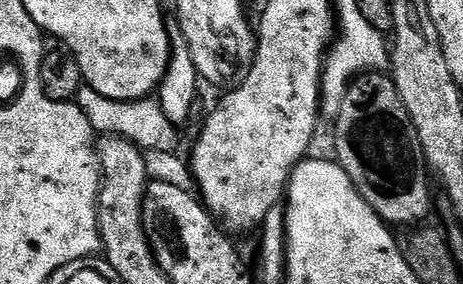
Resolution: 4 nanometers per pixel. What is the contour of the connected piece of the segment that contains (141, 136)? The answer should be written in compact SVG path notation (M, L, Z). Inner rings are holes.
M83 85L78 90L76 102L78 108L88 117L94 132L99 136L115 135L121 139L127 139L141 147L146 153L149 151L177 152L179 150L179 128L172 121L168 121L162 104L158 102L157 98L109 99L96 93L96 89Z

